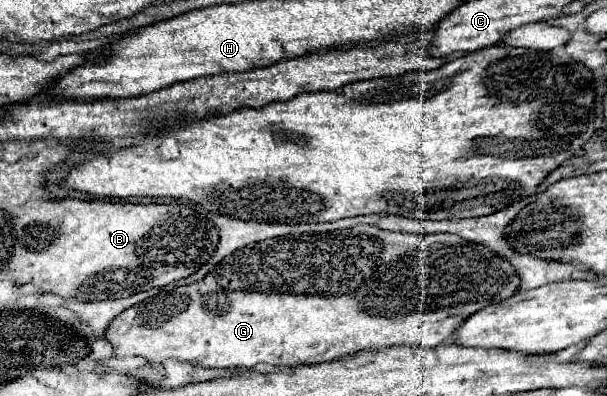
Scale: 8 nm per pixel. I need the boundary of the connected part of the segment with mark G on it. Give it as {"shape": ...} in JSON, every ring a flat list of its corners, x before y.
{"shape":[[347,219,333,221,333,223,319,223,313,227,313,233,297,233,297,235,285,235,275,239,259,241,257,245,247,245,243,249,237,249,229,257,225,257,213,271,209,271,203,279,185,285,175,287,171,291,155,295,155,299,145,299,139,305,133,305,125,309,121,315,117,315,109,327,103,333,103,339,107,339,113,347,113,357,143,357,149,363,163,363,167,359,175,361,187,361,187,363,199,363,207,369,237,369,247,367,253,369,255,365,271,365,284,371,290,371,299,365,315,365,315,363,329,363,337,359,345,359,351,355,357,355,361,351,379,351,385,347,395,345,425,345,425,347,437,347,443,341,451,339,455,329,463,319,473,315,475,311,487,307,493,301,507,299,513,295,519,287,519,279,515,277,515,271,509,263,501,261,491,249,467,243,455,235,437,233,437,235,415,235,415,233,393,233,383,231,375,225,351,225,347,227]]}

